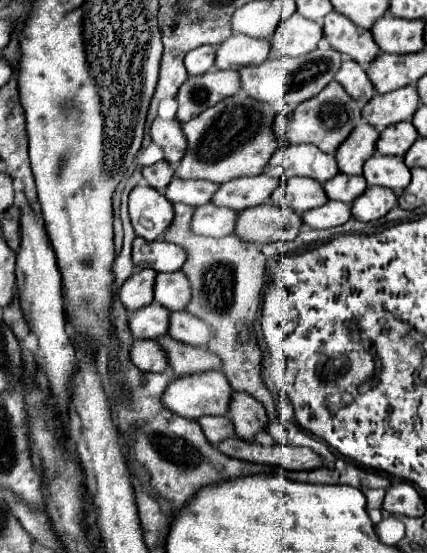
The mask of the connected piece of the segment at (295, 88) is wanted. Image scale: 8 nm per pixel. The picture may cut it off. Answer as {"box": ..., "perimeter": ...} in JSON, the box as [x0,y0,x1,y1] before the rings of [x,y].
{"box":[240,48,342,118],"perimeter":[[[328,48],[328,50],[314,50],[310,54],[304,56],[280,56],[280,60],[272,60],[272,56],[258,66],[246,66],[240,70],[240,84],[242,90],[260,102],[266,102],[277,110],[276,118],[279,112],[290,112],[296,104],[316,96],[324,86],[328,86],[328,82],[334,80],[338,68],[342,64],[342,54]]]}

